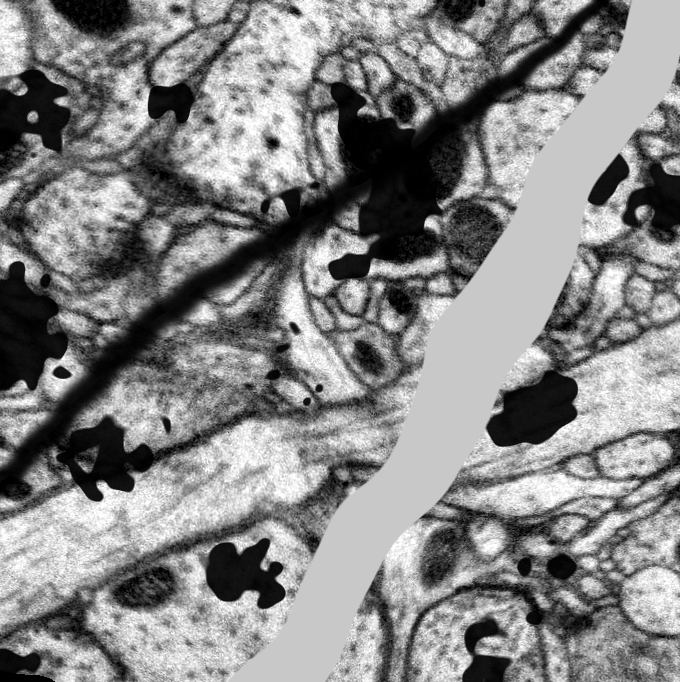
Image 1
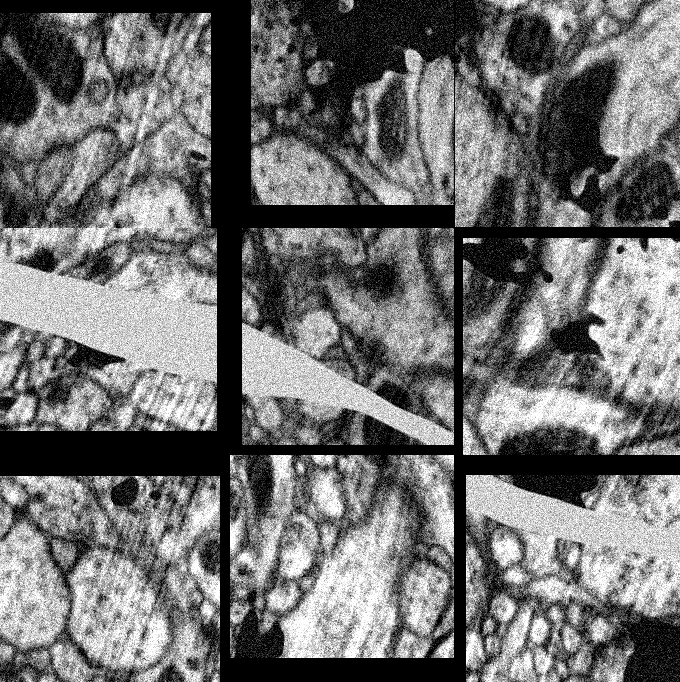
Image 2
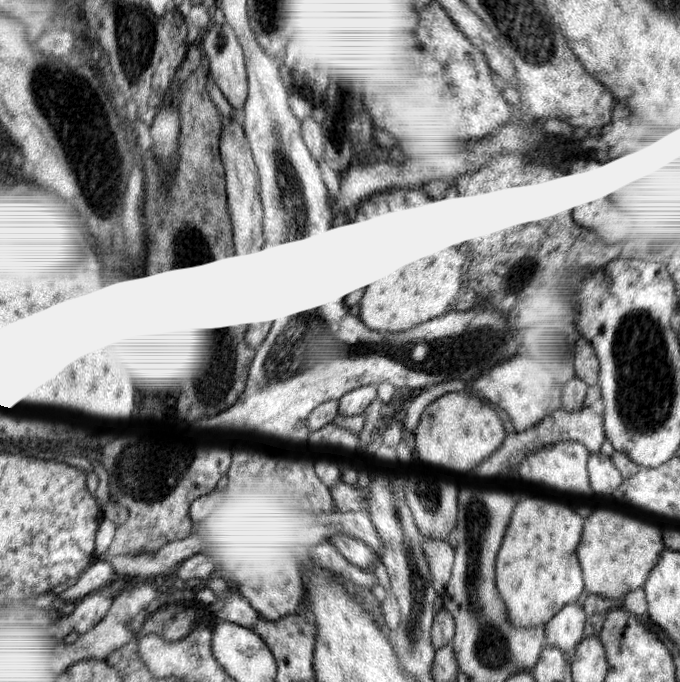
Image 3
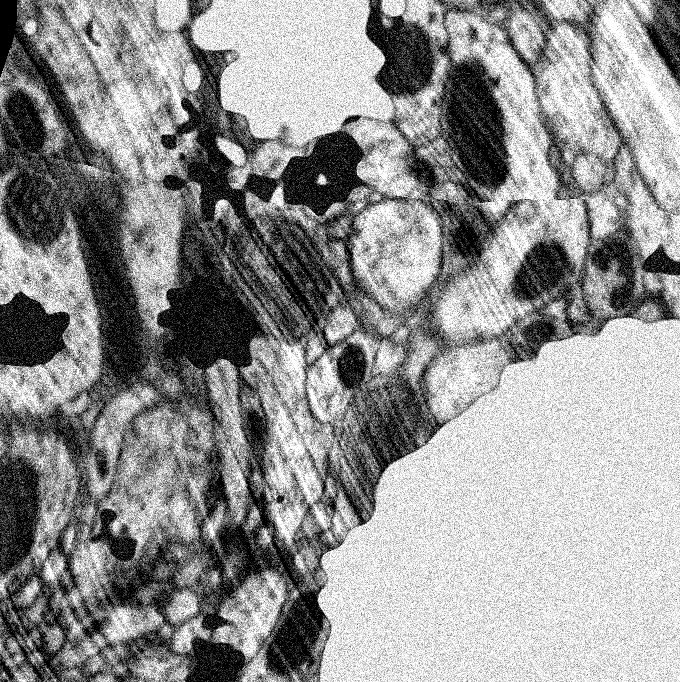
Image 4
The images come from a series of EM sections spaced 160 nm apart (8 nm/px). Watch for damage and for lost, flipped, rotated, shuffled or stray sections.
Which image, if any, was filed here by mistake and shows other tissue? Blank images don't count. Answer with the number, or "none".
none

